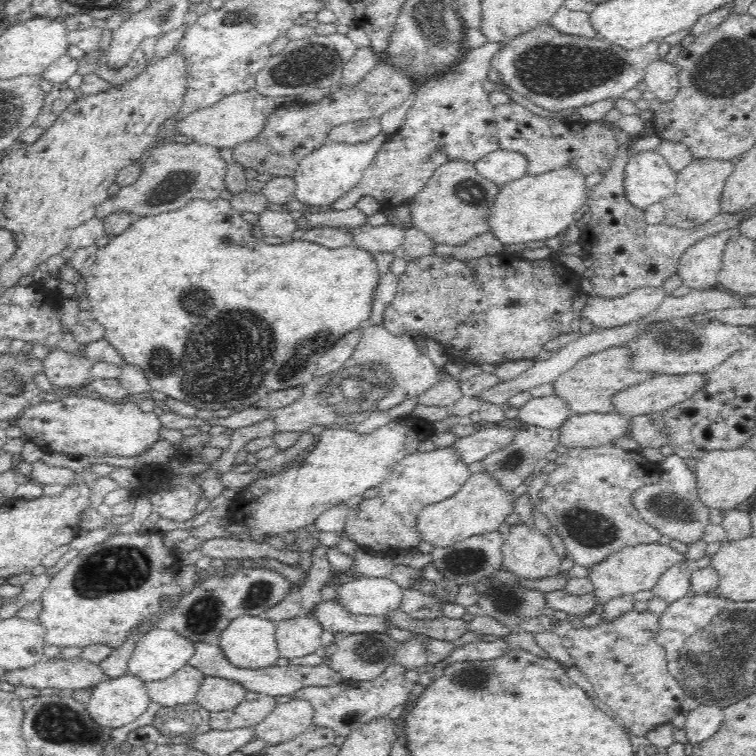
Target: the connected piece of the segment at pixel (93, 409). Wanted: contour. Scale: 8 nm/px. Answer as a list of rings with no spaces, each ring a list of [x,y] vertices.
[[[67,396],[58,402],[37,400],[25,408],[13,421],[19,426],[27,440],[34,442],[44,452],[58,452],[69,457],[121,456],[130,458],[144,454],[150,446],[158,442],[162,422],[158,415],[142,411],[137,403],[115,404],[87,398]]]

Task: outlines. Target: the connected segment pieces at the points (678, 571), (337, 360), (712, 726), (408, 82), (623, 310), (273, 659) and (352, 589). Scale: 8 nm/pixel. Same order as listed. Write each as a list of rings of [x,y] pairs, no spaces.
[[[690,561],[678,562],[660,576],[651,592],[666,601],[668,605],[673,604],[676,600],[690,594],[692,573],[693,567]]]
[[[361,327],[344,334],[324,356],[320,357],[313,376],[324,376],[330,374],[339,368],[342,368],[346,361],[352,356],[356,345],[361,337]]]
[[[699,706],[687,714],[686,738],[695,745],[709,740],[720,730],[723,721],[723,709],[718,706]]]
[[[377,64],[357,84],[340,87],[319,101],[296,100],[290,108],[277,107],[266,120],[264,129],[258,137],[242,142],[242,145],[233,149],[234,161],[244,168],[257,170],[262,176],[293,178],[300,162],[328,142],[327,136],[332,128],[370,118],[380,119],[382,115],[413,96],[416,87],[415,81],[404,72],[389,64]]]
[[[639,286],[630,294],[616,298],[593,294],[587,300],[581,318],[588,319],[598,328],[624,326],[654,312],[666,297],[664,287],[653,286]]]
[[[240,616],[222,632],[219,645],[235,666],[253,670],[276,665],[279,656],[276,622],[263,616]]]
[[[361,576],[361,578],[355,578],[346,584],[342,584],[339,587],[339,597],[336,600],[352,614],[385,616],[392,611],[399,612],[404,592],[405,590],[390,578]]]

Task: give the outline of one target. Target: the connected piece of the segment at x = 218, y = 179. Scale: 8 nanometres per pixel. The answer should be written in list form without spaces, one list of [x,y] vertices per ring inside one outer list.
[[[175,142],[154,150],[152,154],[148,154],[142,167],[142,176],[137,182],[122,187],[117,196],[101,202],[97,206],[95,217],[104,220],[113,212],[126,211],[136,220],[143,216],[180,210],[194,200],[212,201],[228,196],[225,184],[228,165],[220,157],[219,151],[214,146],[202,146],[196,142]]]

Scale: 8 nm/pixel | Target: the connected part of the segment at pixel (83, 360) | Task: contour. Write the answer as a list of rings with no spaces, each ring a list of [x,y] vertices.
[[[58,348],[49,352],[42,361],[43,372],[54,388],[82,388],[92,379],[95,362],[86,357],[83,349],[70,353]]]

